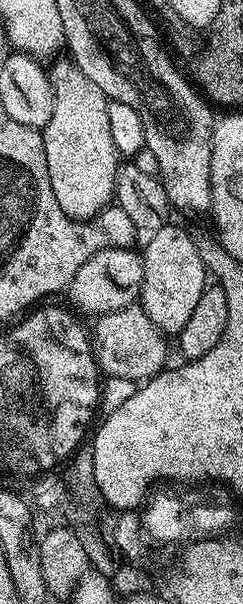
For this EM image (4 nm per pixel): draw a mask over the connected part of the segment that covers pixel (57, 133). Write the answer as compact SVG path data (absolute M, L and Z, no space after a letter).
M64 60L51 70L53 83L53 107L51 120L43 128L43 148L47 152L47 172L51 176L51 192L59 200L59 208L67 212L69 218L88 220L101 213L115 198L119 155L115 140L111 137L111 127L107 117L107 108L111 99L83 72L72 60Z

